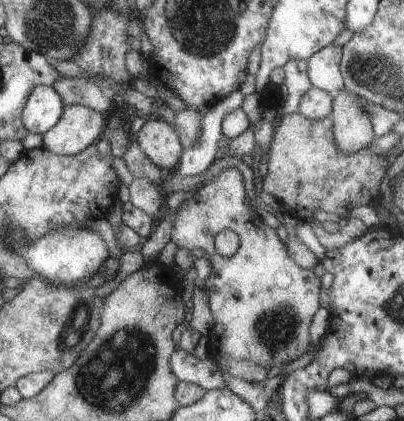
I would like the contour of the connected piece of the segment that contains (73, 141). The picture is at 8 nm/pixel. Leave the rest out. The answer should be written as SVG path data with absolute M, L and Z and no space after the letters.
M83 105L64 108L60 122L44 132L43 147L57 155L76 155L99 140L105 130L105 118Z

